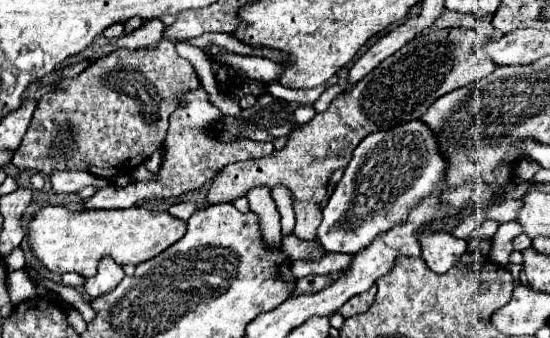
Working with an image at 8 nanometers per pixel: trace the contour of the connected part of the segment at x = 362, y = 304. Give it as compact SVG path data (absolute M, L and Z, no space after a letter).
M370 287L370 289L364 291L362 295L350 297L350 299L338 309L338 313L344 315L344 317L352 317L352 315L358 315L358 313L364 313L364 311L368 311L370 305L374 303L374 295L376 295L376 287Z

